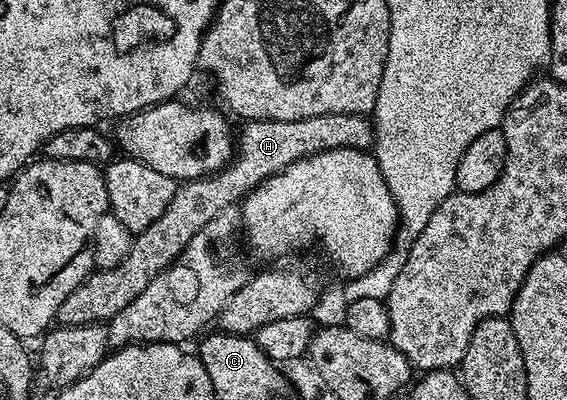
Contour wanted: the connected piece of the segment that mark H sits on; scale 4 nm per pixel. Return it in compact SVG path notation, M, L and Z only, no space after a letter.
M358 113L322 115L314 119L298 119L297 121L250 121L243 128L244 134L241 137L239 134L234 145L234 156L226 168L221 169L218 173L210 174L209 177L199 177L197 181L183 182L177 188L174 199L170 199L170 207L166 207L162 219L150 223L150 227L146 227L146 231L133 236L130 255L126 255L126 259L122 259L122 263L118 263L118 267L96 269L89 273L88 278L81 285L74 287L74 291L70 291L70 295L66 295L66 299L62 299L62 307L58 307L56 312L56 325L107 323L111 317L118 315L118 311L123 311L128 304L134 303L134 299L138 299L138 295L142 295L142 291L146 291L146 287L150 287L150 279L154 279L159 273L176 264L178 255L182 255L186 243L190 243L190 239L194 239L194 235L198 235L198 231L202 231L202 227L206 227L206 223L210 223L210 219L214 219L214 215L243 202L257 185L260 185L266 178L273 177L275 173L280 173L290 163L303 157L312 157L315 153L321 153L327 149L368 151L374 145L373 122L367 116Z

